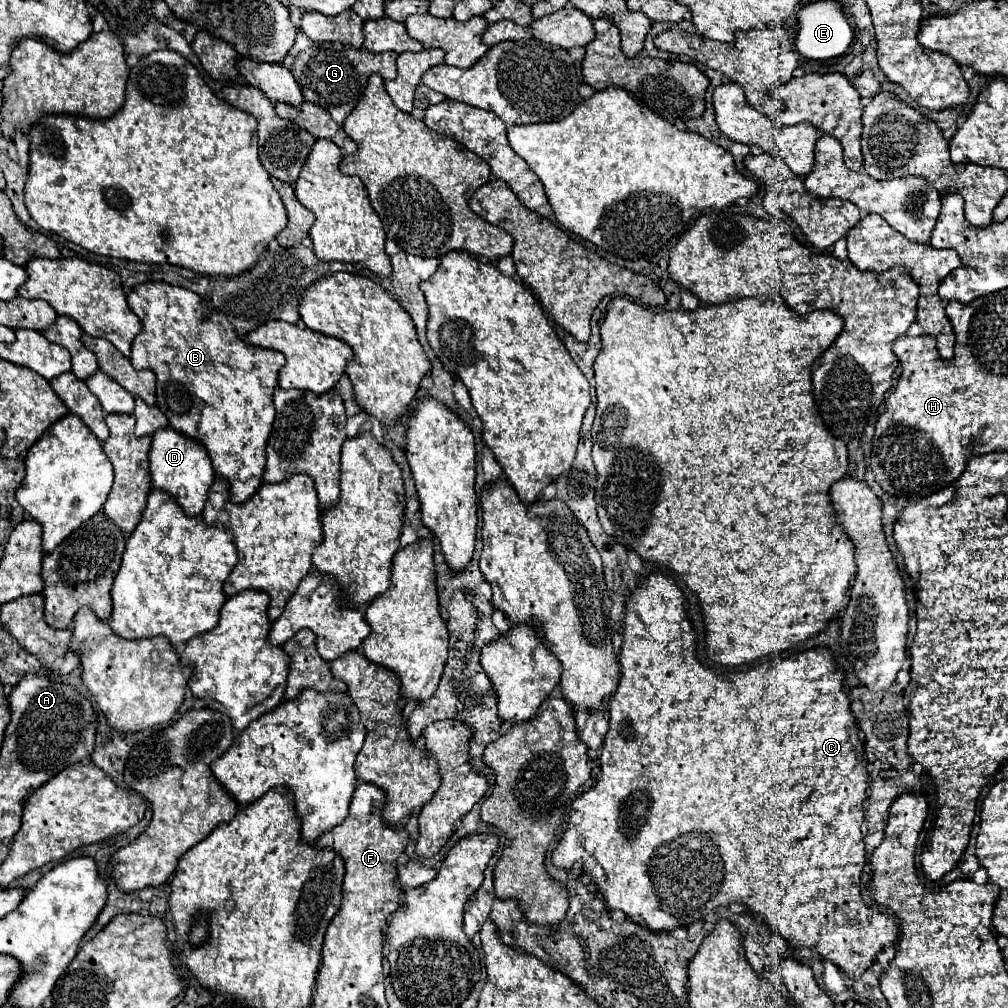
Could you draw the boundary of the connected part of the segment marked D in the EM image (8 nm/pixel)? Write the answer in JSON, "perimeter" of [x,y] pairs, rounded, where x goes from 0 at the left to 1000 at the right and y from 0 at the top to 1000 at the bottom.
{"perimeter":[[[163,425],[151,433],[151,444],[147,454],[149,454],[151,484],[163,486],[165,490],[173,492],[173,496],[177,496],[187,514],[196,512],[206,494],[206,486],[212,478],[212,466],[204,450],[204,444],[192,437],[187,437],[185,433],[177,431],[171,425]]]}

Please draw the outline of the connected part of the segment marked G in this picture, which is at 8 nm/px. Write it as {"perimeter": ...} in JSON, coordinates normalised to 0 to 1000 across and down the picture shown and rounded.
{"perimeter":[[[317,42],[317,44],[310,44],[310,48],[302,50],[294,58],[290,65],[290,73],[300,87],[304,101],[317,103],[329,113],[329,117],[335,123],[341,123],[343,115],[355,103],[355,97],[359,95],[363,81],[369,73],[377,73],[381,79],[393,77],[393,54],[391,52],[369,54],[363,48],[353,50],[337,42]]]}

